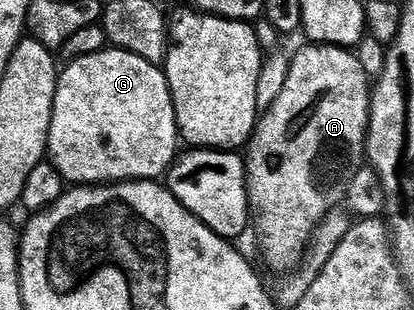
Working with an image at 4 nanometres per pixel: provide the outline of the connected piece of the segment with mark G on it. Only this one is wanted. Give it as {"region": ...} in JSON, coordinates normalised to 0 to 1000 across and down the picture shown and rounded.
{"region":[[[278,155],[171,190],[162,210],[135,255],[114,490],[157,590],[229,600],[394,577],[430,506],[420,323],[394,223]]]}

